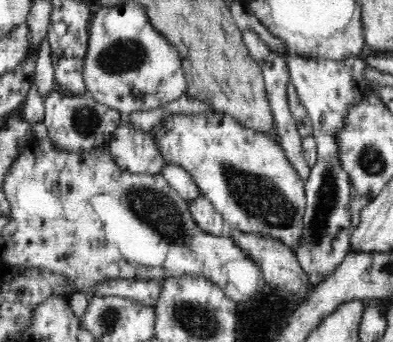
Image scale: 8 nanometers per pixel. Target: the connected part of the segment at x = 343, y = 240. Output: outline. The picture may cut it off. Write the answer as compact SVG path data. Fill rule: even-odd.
M291 51L285 53L292 85L302 105L308 110L312 132L317 143L317 162L304 181L305 210L302 235L295 255L302 272L307 275L309 295L316 292L330 273L349 255L350 235L353 231L352 195L354 192L348 172L340 159L338 133L346 129L348 113L372 92L365 77L366 63L358 57L344 61L304 58Z

